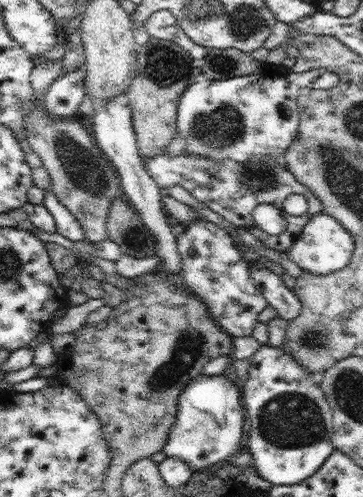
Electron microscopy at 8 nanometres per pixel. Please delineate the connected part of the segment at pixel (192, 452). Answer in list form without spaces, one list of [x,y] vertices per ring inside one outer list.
[[[223,375],[196,376],[180,394],[176,421],[163,448],[166,456],[184,459],[192,472],[208,469],[218,462],[232,460],[244,444],[246,434],[242,429],[241,394],[238,385]]]

